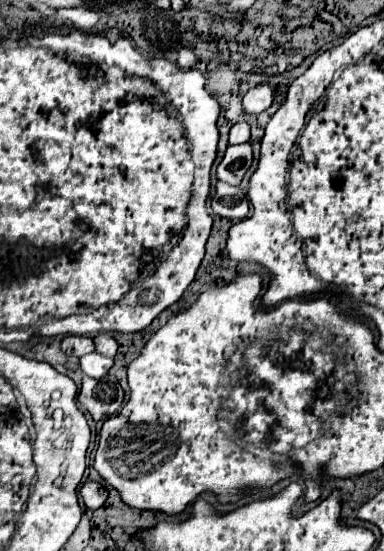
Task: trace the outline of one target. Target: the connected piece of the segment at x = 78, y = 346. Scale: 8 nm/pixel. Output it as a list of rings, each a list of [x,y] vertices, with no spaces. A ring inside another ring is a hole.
[[[65,336],[61,342],[61,348],[65,354],[85,356],[95,350],[95,344],[93,344],[91,336]]]

